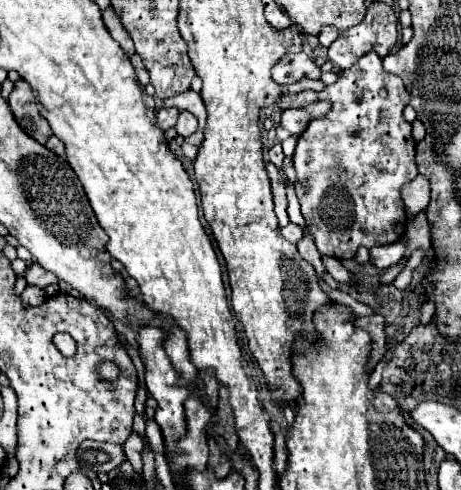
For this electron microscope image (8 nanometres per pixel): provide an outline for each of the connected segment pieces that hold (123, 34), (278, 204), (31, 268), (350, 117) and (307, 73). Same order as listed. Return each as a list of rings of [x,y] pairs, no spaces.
[[[108,8],[108,10],[104,10],[104,12],[102,12],[102,16],[104,16],[104,24],[106,24],[106,28],[108,28],[110,36],[112,36],[112,38],[122,46],[122,50],[124,50],[128,56],[132,56],[132,54],[134,54],[132,38],[130,38],[130,36],[128,36],[128,32],[124,30],[124,26],[122,26],[120,18],[116,16],[116,12],[114,12],[112,8]]]
[[[266,164],[266,170],[268,170],[270,182],[272,182],[274,212],[278,216],[278,224],[280,226],[286,226],[290,220],[288,220],[288,214],[286,214],[286,184],[284,184],[284,178],[282,178],[280,170],[274,164]]]
[[[30,262],[28,264],[28,268],[24,272],[24,278],[26,278],[28,284],[34,284],[38,288],[46,288],[48,284],[56,284],[58,282],[58,278],[52,272],[44,270],[38,262]]]
[[[368,52],[354,66],[340,70],[338,80],[322,92],[302,90],[298,96],[282,96],[277,102],[280,109],[304,108],[314,102],[326,100],[332,104],[324,118],[314,118],[308,128],[298,136],[296,152],[292,156],[296,170],[296,196],[302,206],[302,216],[310,234],[314,236],[318,252],[334,258],[352,258],[360,246],[384,246],[400,240],[406,232],[406,208],[400,196],[404,184],[416,178],[418,168],[414,160],[412,126],[402,118],[402,110],[410,100],[402,80],[382,68],[376,52]]]
[[[298,52],[298,54],[286,54],[282,56],[282,60],[272,68],[272,78],[286,86],[292,82],[298,82],[302,78],[312,78],[318,80],[320,78],[320,68],[314,64],[314,60],[306,54],[306,52]]]

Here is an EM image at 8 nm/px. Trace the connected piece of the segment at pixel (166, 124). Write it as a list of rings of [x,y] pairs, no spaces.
[[[160,108],[160,110],[156,112],[156,124],[158,124],[158,128],[162,128],[162,130],[172,128],[172,126],[176,124],[178,112],[180,112],[178,108]]]

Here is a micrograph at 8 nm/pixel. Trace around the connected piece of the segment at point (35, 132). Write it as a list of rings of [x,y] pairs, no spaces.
[[[18,80],[14,84],[14,90],[12,90],[10,98],[8,98],[8,104],[10,104],[12,114],[14,114],[16,122],[20,124],[20,128],[28,136],[38,140],[40,144],[46,144],[46,140],[52,136],[50,124],[46,122],[46,118],[40,116],[34,92],[24,80]]]

